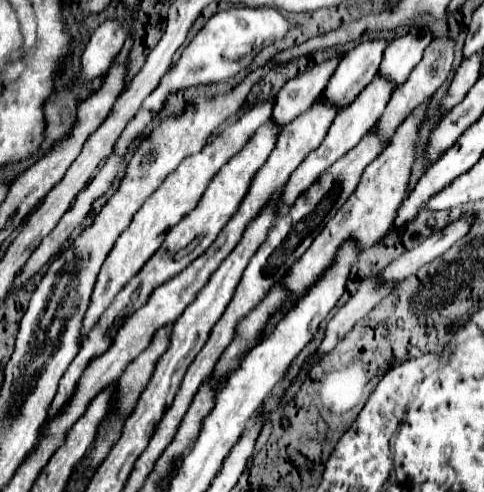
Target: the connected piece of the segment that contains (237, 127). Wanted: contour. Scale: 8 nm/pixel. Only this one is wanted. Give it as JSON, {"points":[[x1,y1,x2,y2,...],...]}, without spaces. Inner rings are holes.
{"points":[[272,102,256,104,254,108,250,108,248,112,244,112,238,122,234,122,232,126,228,126,218,138,214,138,214,142,206,144,200,154,194,154,192,158,186,158,162,182,160,190,156,190,156,194,152,194,152,198,148,198,148,202,144,202,144,206,136,212,136,218,132,220,132,224,128,226,128,230,124,230,124,234,116,240,112,252,108,254,106,262,102,264,102,270,98,274,98,280,96,280,96,286,94,286,94,292,92,292,90,306,88,306,86,316,82,320,80,344,88,336,88,332,94,328,94,324,100,320,100,316,110,306,110,302,116,298,116,294,128,284,130,278,134,278,140,272,140,268,148,262,148,258,152,258,152,254,162,246,162,242,164,242,166,234,170,232,170,228,174,228,176,222,180,222,190,210,196,208,196,204,200,202,200,196,204,194,204,190,212,182,212,178,218,174,218,170,232,156,236,156,244,148,244,144,256,134,256,130,262,124,268,122,270,114,272,114]]}

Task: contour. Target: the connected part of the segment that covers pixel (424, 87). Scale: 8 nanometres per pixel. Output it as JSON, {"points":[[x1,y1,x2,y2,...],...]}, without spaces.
{"points":[[434,40,426,50,424,50,424,58,422,62,412,70,408,82,404,86,398,86,394,92,392,92,392,98,384,110,384,114,380,116,380,120,376,122,376,136,382,140,382,142,390,142,392,134,396,132,396,128,412,114,412,110,416,110,416,106,424,104,426,100,430,100,430,96,446,82,448,74,450,74,450,68,452,68,452,60,454,60,454,54,452,54,452,42,450,40]]}

